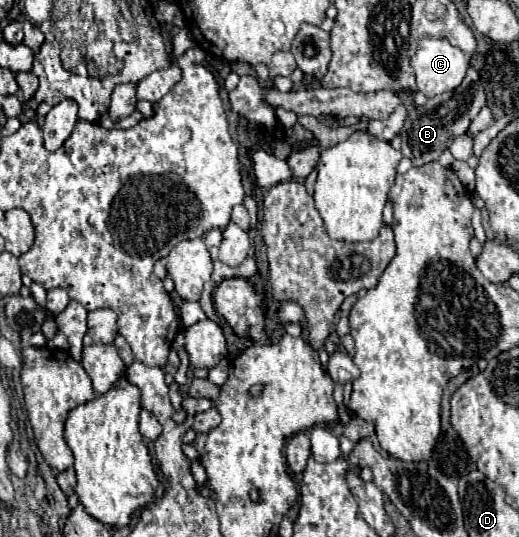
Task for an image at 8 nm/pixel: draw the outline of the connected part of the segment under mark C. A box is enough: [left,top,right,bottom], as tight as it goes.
[411,37,469,97]

